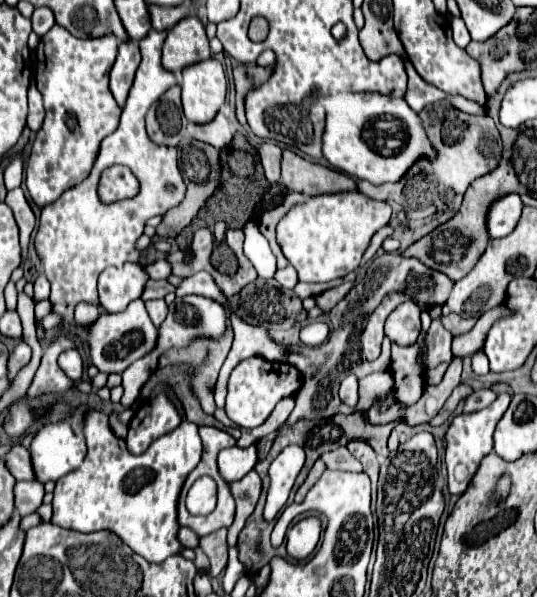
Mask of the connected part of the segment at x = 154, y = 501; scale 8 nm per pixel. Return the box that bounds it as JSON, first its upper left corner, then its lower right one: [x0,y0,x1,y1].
[50,410,202,564]

